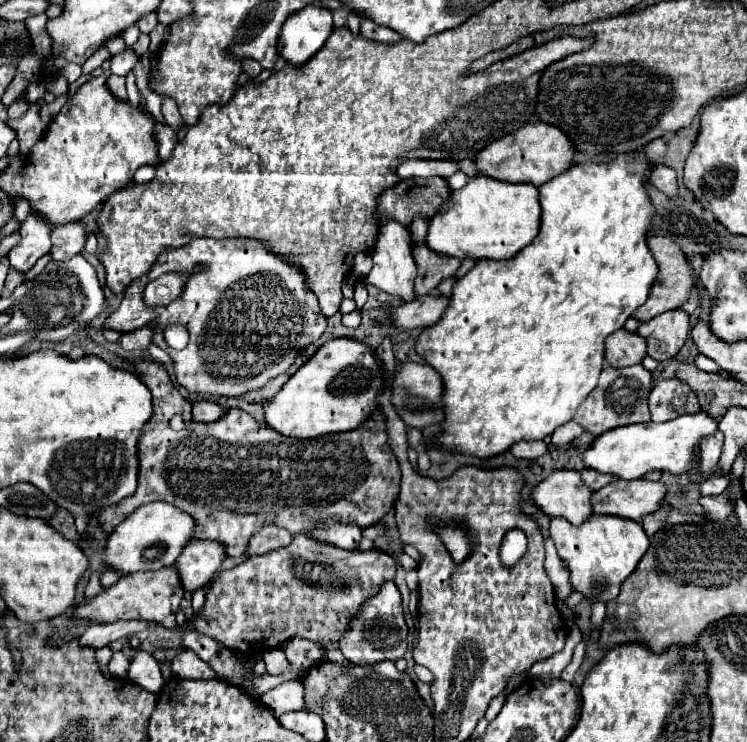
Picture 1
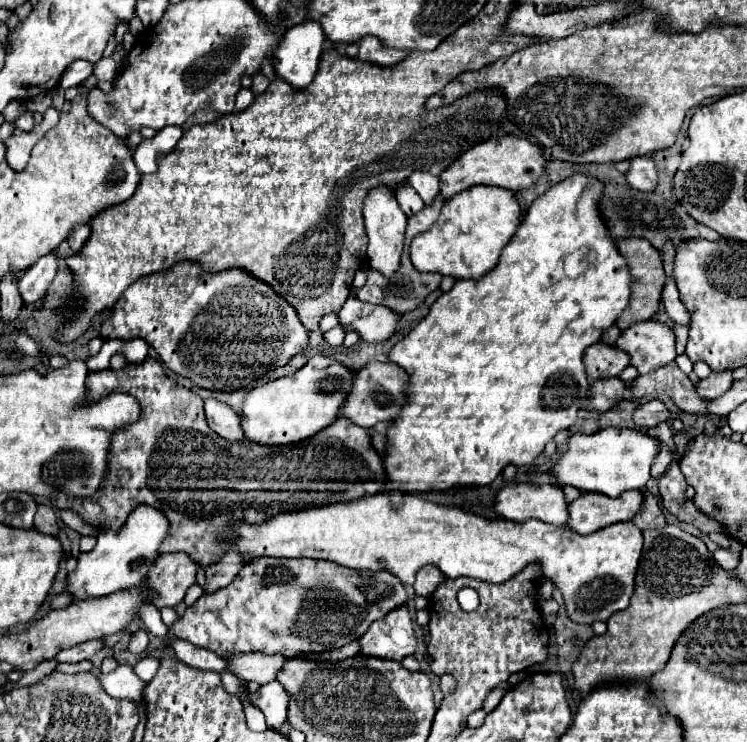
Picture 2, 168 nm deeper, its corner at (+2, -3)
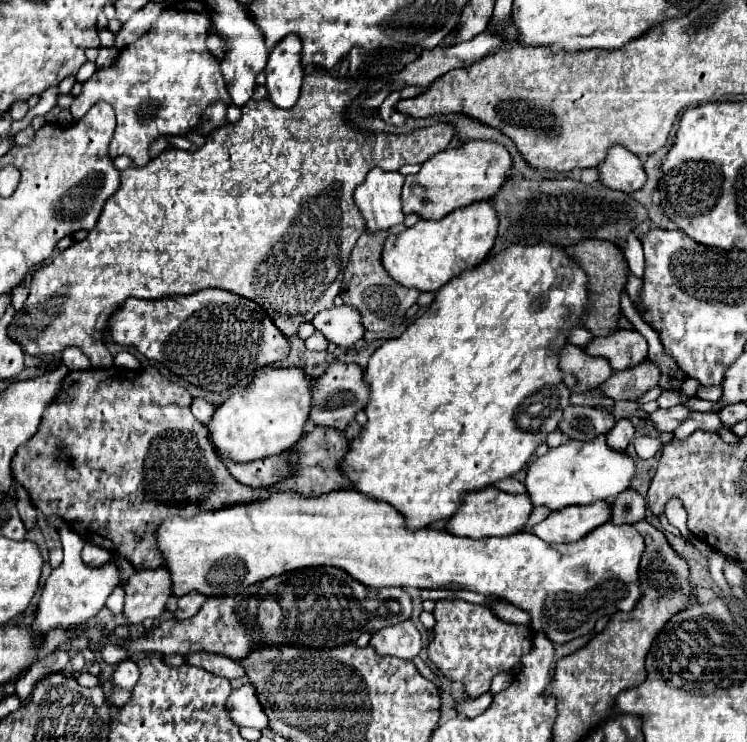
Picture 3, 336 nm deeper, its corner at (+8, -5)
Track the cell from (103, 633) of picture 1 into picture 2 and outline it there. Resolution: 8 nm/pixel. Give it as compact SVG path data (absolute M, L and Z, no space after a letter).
M94 639L94 641L86 641L86 643L80 643L80 645L74 645L74 647L70 647L70 649L64 649L64 651L60 651L58 655L56 655L56 659L60 661L60 663L80 663L80 661L84 661L84 659L90 659L92 655L96 655L98 651L102 651L104 649L104 643L98 639Z

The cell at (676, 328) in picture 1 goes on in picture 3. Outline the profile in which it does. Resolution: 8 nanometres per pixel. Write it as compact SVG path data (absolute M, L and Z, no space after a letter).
M620 329L610 337L592 337L584 349L590 355L608 359L614 371L640 365L648 355L646 339L632 329Z

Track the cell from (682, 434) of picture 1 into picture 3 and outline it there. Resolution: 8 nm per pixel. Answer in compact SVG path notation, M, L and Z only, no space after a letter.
M600 435L588 443L568 441L550 449L544 457L534 459L526 469L524 487L530 495L532 509L546 507L550 511L560 511L570 505L588 505L598 499L614 501L618 493L630 487L634 475L634 459L626 453L614 453L606 443L606 435Z

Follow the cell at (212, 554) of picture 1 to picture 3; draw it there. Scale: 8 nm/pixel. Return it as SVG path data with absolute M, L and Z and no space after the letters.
M162 569L134 571L124 585L124 617L130 625L142 623L146 617L160 617L170 599L170 573Z

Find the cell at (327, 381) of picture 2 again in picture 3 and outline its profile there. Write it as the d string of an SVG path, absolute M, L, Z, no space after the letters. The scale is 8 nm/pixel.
M268 369L252 379L252 383L232 393L216 407L208 431L210 441L222 461L250 463L292 449L302 437L310 411L310 377L302 369Z

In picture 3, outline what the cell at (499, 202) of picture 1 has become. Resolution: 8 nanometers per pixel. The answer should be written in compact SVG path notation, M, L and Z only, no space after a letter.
M488 201L460 207L438 221L418 221L398 235L388 235L382 251L382 267L398 285L408 289L432 291L442 289L450 279L460 277L466 269L480 265L490 253L498 231L498 217Z

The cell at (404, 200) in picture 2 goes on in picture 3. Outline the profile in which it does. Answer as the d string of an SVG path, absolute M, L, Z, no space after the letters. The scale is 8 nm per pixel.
M466 141L436 153L422 163L416 175L408 175L402 189L404 215L416 213L422 219L442 219L444 215L476 201L488 201L504 183L510 169L508 151L492 141Z

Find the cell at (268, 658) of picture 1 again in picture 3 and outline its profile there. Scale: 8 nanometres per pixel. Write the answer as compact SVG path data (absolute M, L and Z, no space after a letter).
M190 653L184 657L184 663L186 665L194 665L194 667L200 667L208 673L214 673L218 677L224 677L224 679L238 679L238 677L244 677L246 671L244 667L234 661L234 659L228 659L228 657L222 657L222 655L208 655L208 653Z

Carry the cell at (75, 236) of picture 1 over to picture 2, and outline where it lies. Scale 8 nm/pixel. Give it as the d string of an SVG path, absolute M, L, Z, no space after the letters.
M50 251L48 255L40 257L28 271L22 273L18 285L20 285L20 295L24 303L34 303L40 297L44 297L46 289L50 287L52 279L58 273L60 257L56 251Z

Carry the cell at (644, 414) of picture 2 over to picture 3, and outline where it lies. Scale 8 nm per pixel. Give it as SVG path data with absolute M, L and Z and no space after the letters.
M620 419L614 429L606 435L606 443L610 445L610 449L614 451L626 451L626 447L632 443L634 439L634 425L628 421L628 419Z

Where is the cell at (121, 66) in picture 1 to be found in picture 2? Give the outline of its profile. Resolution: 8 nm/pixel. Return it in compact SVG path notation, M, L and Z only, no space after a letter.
M102 57L96 65L94 65L94 75L102 81L114 81L116 73L120 71L120 65L116 61L112 61L110 57Z

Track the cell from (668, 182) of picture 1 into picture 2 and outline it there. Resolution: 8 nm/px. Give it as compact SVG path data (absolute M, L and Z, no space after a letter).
M634 157L626 173L626 179L638 191L654 191L658 185L656 163L648 157Z

